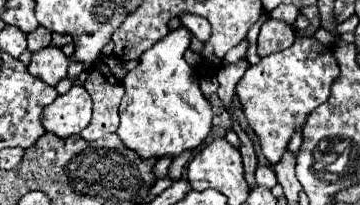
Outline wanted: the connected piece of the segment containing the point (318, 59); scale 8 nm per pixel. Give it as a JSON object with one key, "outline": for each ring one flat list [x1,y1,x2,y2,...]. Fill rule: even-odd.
{"outline":[[295,38,295,44,285,52,269,54,259,64,249,66,241,82,237,82,237,96,243,104,249,126,261,140,263,154,275,164,285,152,297,126,303,126,307,116,329,98,339,66,333,50,321,46,315,38]]}

